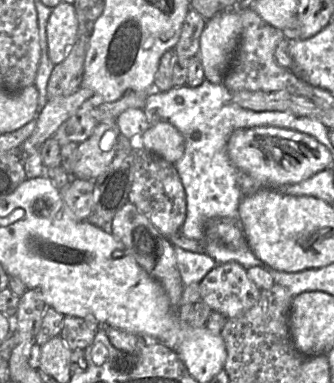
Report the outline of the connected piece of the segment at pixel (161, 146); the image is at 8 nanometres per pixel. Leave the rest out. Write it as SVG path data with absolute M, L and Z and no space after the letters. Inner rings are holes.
M158 120L150 125L136 143L173 164L183 156L185 149L183 135L164 120Z

